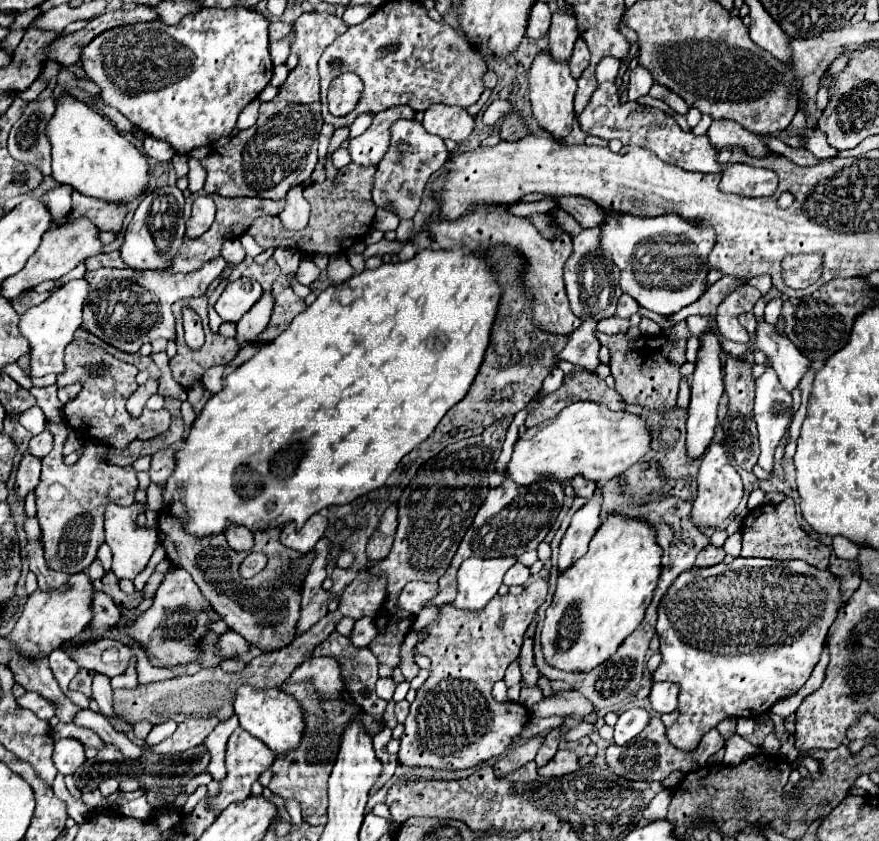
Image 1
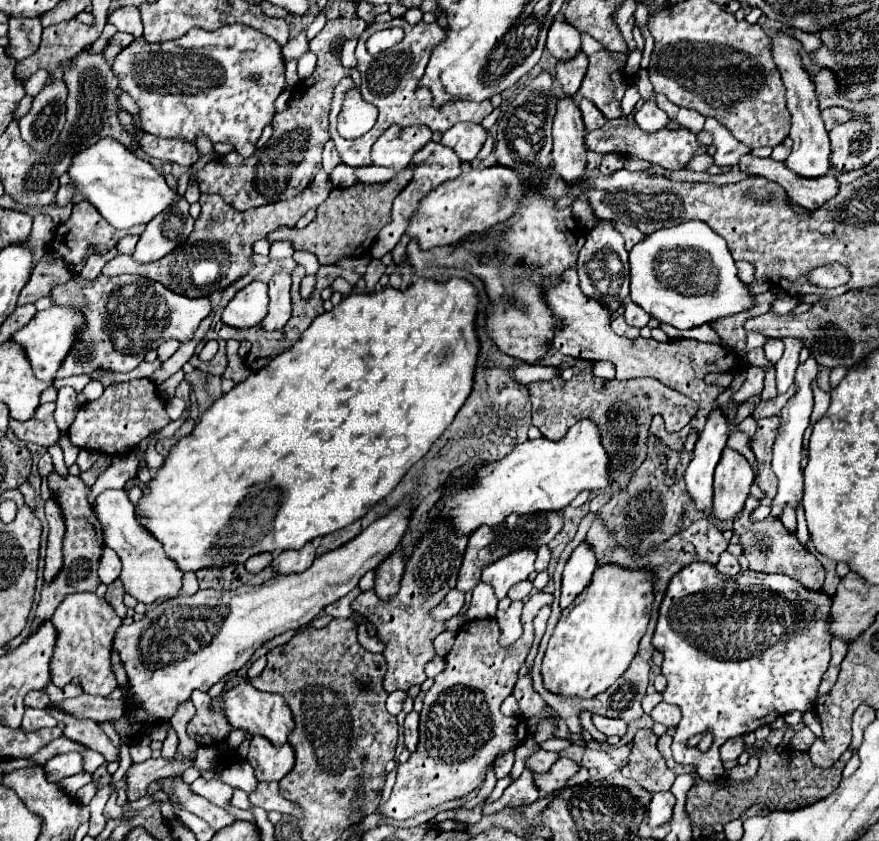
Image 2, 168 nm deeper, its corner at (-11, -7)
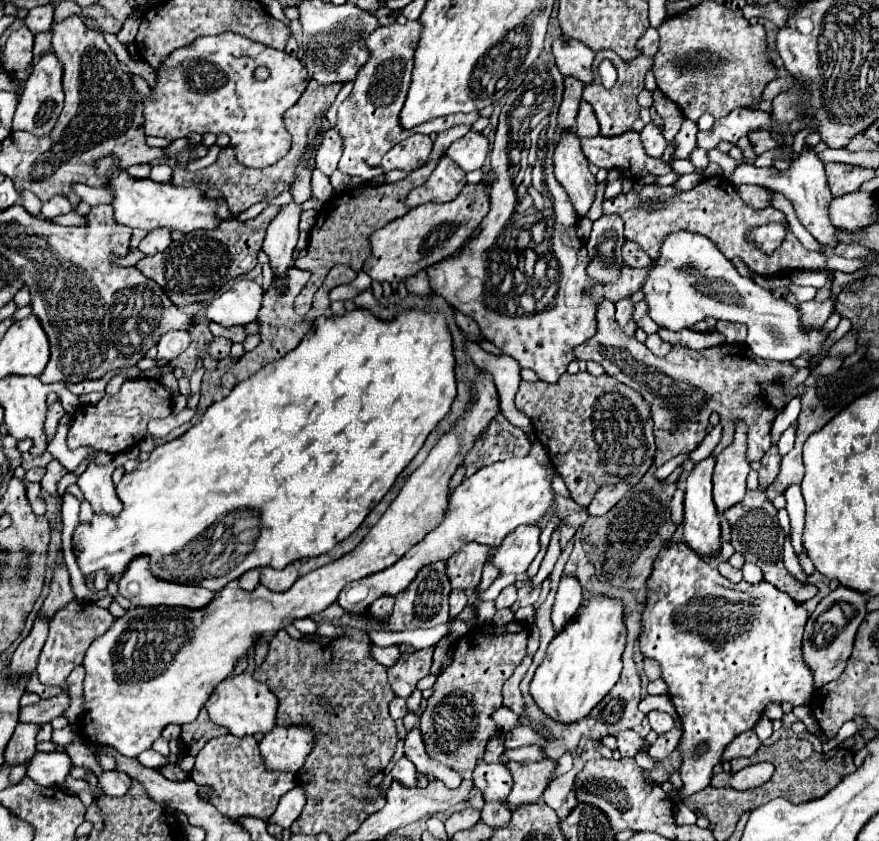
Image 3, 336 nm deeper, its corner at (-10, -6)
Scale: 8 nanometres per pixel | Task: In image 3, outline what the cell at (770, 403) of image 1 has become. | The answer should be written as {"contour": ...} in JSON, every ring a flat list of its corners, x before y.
{"contour":[[811,300,799,304,797,308,801,312,801,326,805,326,805,330,811,330,813,326,823,326,827,322,833,310,833,300,825,300,825,302]]}

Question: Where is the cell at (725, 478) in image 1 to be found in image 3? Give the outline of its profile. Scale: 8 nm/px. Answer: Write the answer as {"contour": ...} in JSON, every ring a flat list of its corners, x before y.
{"contour":[[739,424,733,444,727,446,721,454,717,454,717,464,713,472,713,500,719,514,741,502,747,492,749,462,745,458,745,440,747,428,745,424]]}

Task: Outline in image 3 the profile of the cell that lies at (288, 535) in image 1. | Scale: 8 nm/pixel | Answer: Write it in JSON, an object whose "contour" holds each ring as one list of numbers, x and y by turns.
{"contour":[[291,562,283,570,261,568,261,582,271,590,287,590,299,578,299,562]]}

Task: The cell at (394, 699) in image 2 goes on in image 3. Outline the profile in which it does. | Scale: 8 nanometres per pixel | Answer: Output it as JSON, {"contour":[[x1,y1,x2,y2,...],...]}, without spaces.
{"contour":[[395,696,395,698,391,700,391,704,389,704,389,714,391,714,393,720,403,718,403,716,407,714,407,704,405,704,405,700,403,700,401,696]]}

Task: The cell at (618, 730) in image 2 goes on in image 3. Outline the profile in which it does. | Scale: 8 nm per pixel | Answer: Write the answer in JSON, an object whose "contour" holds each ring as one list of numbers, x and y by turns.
{"contour":[[623,730,621,734,615,734,615,738,617,738,617,746,619,746,621,756,629,756,629,758,633,758,645,742,635,730]]}

